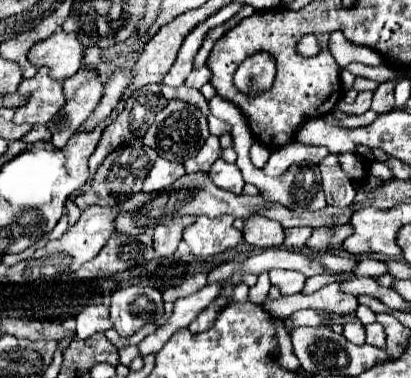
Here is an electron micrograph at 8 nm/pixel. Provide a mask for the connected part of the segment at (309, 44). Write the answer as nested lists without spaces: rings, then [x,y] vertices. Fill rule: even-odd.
[[[312,34],[304,36],[304,38],[300,40],[300,44],[298,44],[298,52],[300,52],[302,56],[316,56],[316,54],[318,54],[318,42],[316,42],[316,38],[314,38]]]

